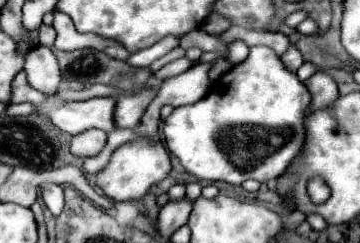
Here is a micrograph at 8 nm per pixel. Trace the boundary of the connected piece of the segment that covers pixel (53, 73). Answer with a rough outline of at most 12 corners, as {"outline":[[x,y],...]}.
{"outline":[[49,46],[27,50],[27,82],[43,94],[59,90],[57,58]]}

